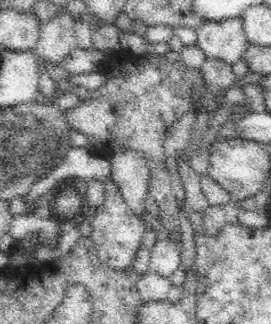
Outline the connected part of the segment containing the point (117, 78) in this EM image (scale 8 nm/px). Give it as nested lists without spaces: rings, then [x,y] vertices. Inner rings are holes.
[[[120,50],[119,52],[114,52],[114,53],[111,53],[111,54],[107,54],[107,56],[104,58],[104,60],[102,61],[102,64],[101,64],[101,70],[100,70],[101,74],[103,74],[103,84],[101,84],[100,87],[96,88],[95,90],[91,90],[89,92],[89,99],[88,100],[79,100],[79,104],[77,104],[77,106],[75,106],[75,108],[72,108],[71,110],[68,110],[68,111],[65,111],[63,112],[64,115],[65,115],[65,118],[67,119],[67,122],[69,123],[69,126],[71,128],[71,130],[74,132],[81,132],[81,134],[85,135],[86,138],[87,138],[87,142],[85,144],[85,146],[83,147],[87,147],[87,149],[95,149],[95,152],[97,152],[97,154],[99,154],[101,157],[109,160],[110,160],[117,154],[117,153],[120,153],[121,151],[124,151],[125,149],[129,149],[131,151],[135,151],[137,153],[139,153],[139,155],[141,155],[141,158],[145,159],[145,162],[147,163],[147,166],[148,166],[148,170],[152,173],[154,172],[155,173],[155,176],[153,176],[153,178],[159,178],[159,182],[157,183],[152,183],[151,184],[151,195],[153,196],[153,198],[155,198],[157,201],[158,201],[158,204],[159,204],[159,208],[161,208],[161,214],[163,214],[163,216],[169,216],[169,220],[175,220],[175,225],[174,226],[177,226],[177,228],[173,228],[173,231],[174,232],[177,232],[177,229],[178,229],[178,225],[177,225],[177,210],[179,210],[179,208],[177,208],[177,206],[179,207],[180,205],[178,204],[178,201],[177,201],[177,196],[176,194],[174,193],[174,188],[170,185],[170,182],[169,182],[169,173],[167,172],[167,167],[166,167],[166,164],[165,164],[165,151],[164,151],[164,138],[166,137],[166,134],[167,134],[167,130],[169,130],[169,128],[171,128],[171,126],[173,126],[174,122],[177,122],[177,120],[179,120],[183,115],[186,115],[187,113],[193,113],[193,115],[195,115],[195,118],[196,116],[199,114],[199,113],[203,113],[203,115],[207,115],[207,121],[210,120],[210,119],[213,119],[214,116],[215,116],[215,113],[221,109],[222,107],[222,103],[223,103],[223,97],[225,95],[225,91],[221,90],[221,92],[212,92],[212,90],[210,90],[210,88],[208,88],[208,86],[206,86],[206,82],[204,81],[206,78],[204,78],[204,75],[203,75],[203,72],[201,69],[198,69],[198,70],[188,70],[188,69],[185,69],[185,67],[183,67],[183,62],[181,62],[181,58],[180,58],[180,54],[177,53],[177,52],[173,52],[173,51],[170,51],[169,53],[167,53],[167,55],[165,56],[162,56],[162,55],[159,55],[159,54],[155,54],[155,53],[151,53],[149,57],[138,57],[138,56],[135,56],[133,55],[131,52],[129,52],[128,50]],[[198,93],[201,93],[201,99],[202,99],[202,102],[199,103],[197,100],[194,100],[192,98],[193,95],[195,94],[198,94]]]

